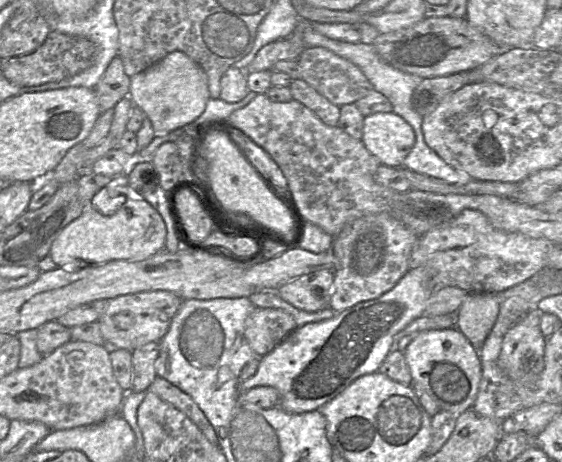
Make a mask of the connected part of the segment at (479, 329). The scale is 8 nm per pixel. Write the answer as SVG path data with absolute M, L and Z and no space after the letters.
M468 293L456 312L456 328L477 350L491 331L498 312L498 294Z

